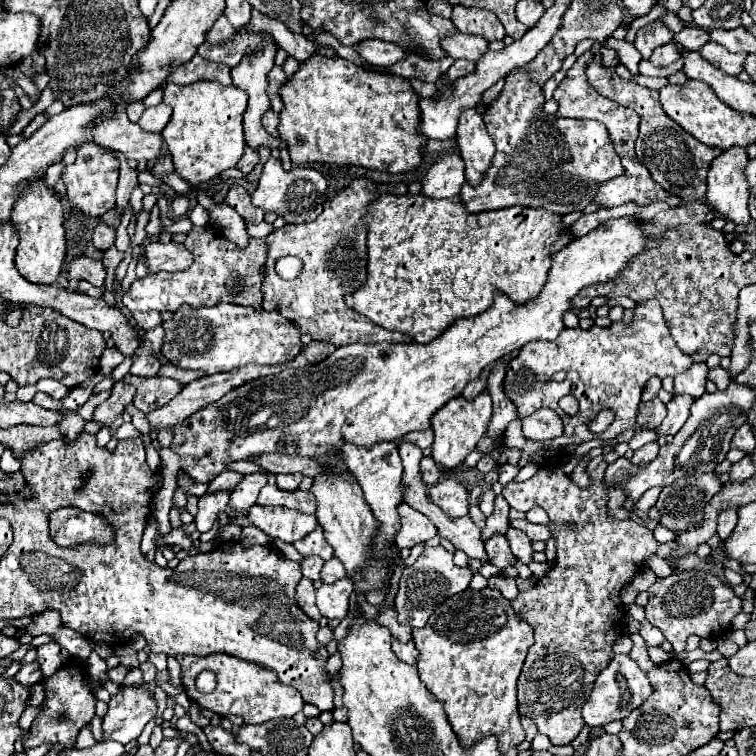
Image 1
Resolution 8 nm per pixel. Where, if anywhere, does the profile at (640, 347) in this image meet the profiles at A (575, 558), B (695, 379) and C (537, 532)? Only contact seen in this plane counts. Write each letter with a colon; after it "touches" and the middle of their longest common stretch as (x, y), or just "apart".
A: touches (548, 465)
B: touches (685, 370)
C: apart

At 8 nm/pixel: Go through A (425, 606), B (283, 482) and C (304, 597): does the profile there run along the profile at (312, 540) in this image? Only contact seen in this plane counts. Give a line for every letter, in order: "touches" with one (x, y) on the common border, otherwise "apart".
A: apart
B: apart
C: apart

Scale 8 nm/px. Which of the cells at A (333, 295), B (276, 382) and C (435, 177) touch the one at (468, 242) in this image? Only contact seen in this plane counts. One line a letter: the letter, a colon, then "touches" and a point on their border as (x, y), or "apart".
A: touches (366, 281)
B: touches (503, 293)
C: touches (438, 199)

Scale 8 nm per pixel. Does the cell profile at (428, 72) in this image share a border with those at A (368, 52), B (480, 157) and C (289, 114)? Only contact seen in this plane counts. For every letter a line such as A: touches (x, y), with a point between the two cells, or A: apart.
A: touches (396, 62)
B: apart
C: touches (398, 75)

